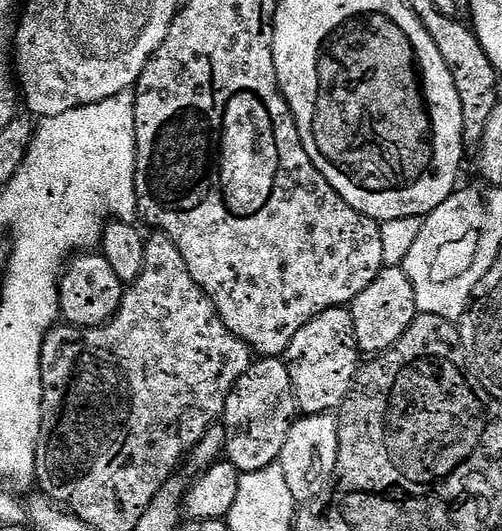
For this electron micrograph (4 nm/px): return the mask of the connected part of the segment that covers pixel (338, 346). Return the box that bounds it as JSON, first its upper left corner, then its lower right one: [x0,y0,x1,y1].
[286,306,358,416]

